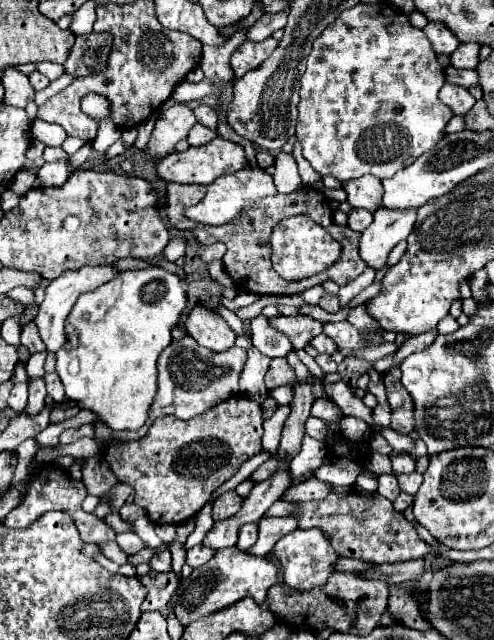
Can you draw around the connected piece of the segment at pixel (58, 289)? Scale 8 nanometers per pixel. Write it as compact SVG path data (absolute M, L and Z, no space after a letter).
M86 265L78 271L64 271L58 279L50 281L50 285L46 287L46 299L40 303L40 311L36 317L36 327L40 331L40 339L46 343L48 351L58 351L64 343L66 343L66 333L64 333L64 321L70 313L70 309L74 307L76 299L82 293L94 291L96 287L100 287L102 283L108 283L108 279L112 279L114 275L118 275L118 269L114 265Z

